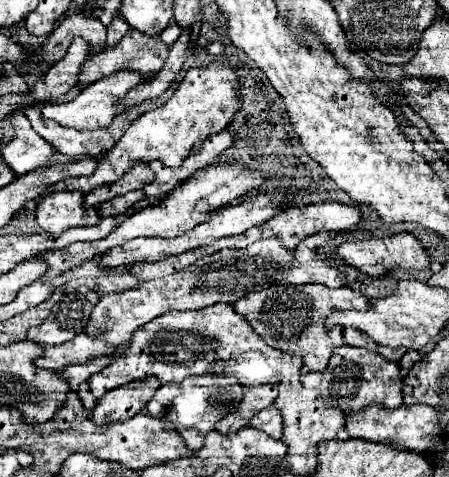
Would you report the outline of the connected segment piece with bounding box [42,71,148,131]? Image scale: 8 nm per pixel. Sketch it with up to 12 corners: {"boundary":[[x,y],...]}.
{"boundary":[[132,71],[88,85],[74,101],[46,103],[44,121],[78,131],[112,123],[114,103],[140,81]]}

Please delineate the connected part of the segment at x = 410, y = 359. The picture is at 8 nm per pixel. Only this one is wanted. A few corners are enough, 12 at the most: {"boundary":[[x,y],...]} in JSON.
{"boundary":[[408,351],[400,359],[402,371],[410,369],[420,361],[418,351]]}

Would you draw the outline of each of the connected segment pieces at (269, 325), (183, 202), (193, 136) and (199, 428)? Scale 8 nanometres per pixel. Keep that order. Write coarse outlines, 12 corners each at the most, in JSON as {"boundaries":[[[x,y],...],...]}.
{"boundaries":[[[268,287],[236,301],[270,345],[312,345],[304,371],[322,371],[342,345],[324,329],[368,299],[348,287]],[[210,165],[96,245],[174,239],[268,175]],[[228,65],[190,69],[140,115],[92,175],[46,193],[94,191],[136,161],[180,167],[240,107]],[[162,385],[146,411],[190,451],[236,407],[240,385]]]}

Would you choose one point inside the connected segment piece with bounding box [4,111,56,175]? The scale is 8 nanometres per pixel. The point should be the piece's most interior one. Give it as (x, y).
(27, 151)

